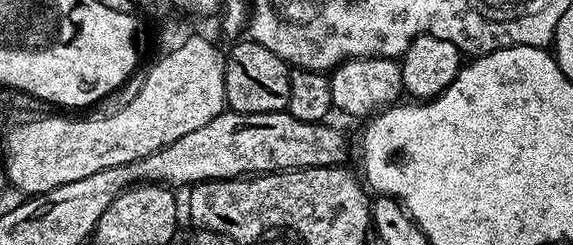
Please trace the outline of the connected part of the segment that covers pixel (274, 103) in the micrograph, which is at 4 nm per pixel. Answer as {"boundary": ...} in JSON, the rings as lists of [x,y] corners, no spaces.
{"boundary":[[[240,39],[224,59],[227,108],[234,113],[283,113],[290,99],[290,66],[274,51],[266,51],[262,43]]]}

